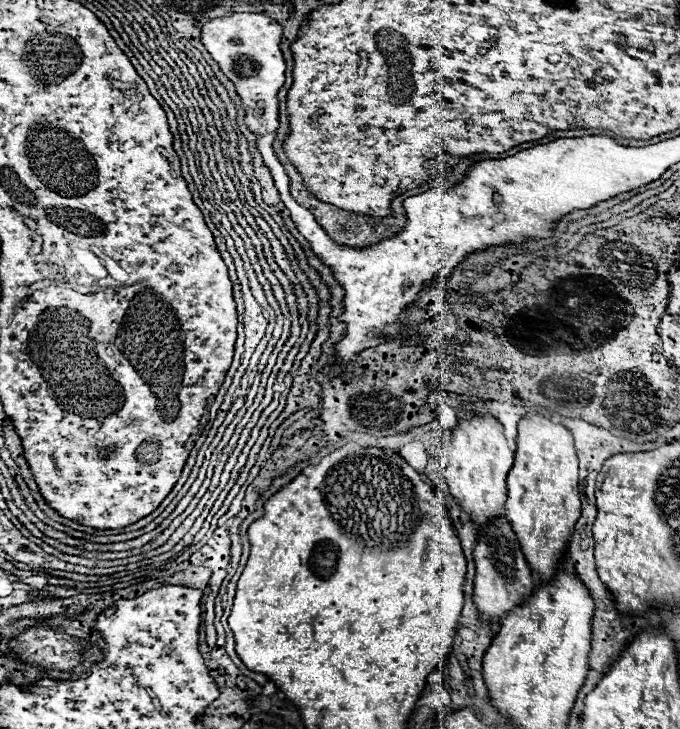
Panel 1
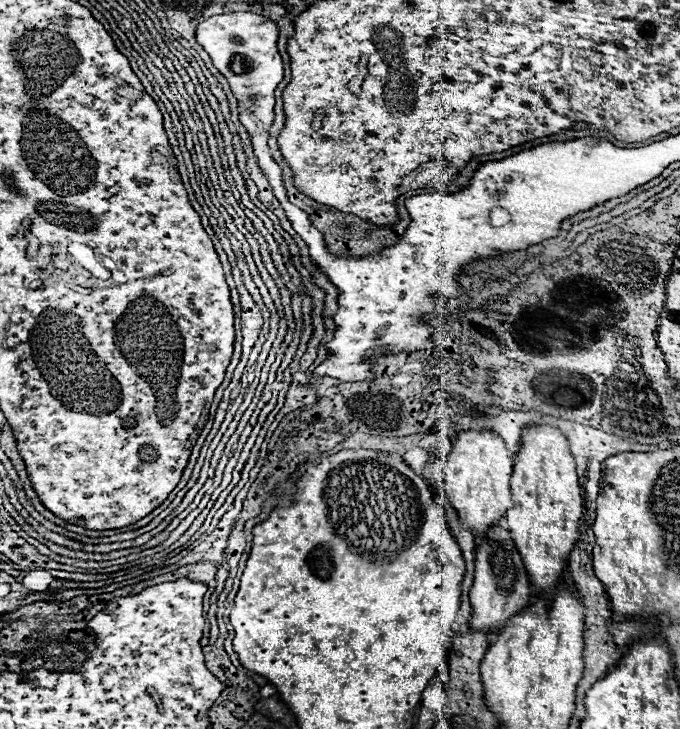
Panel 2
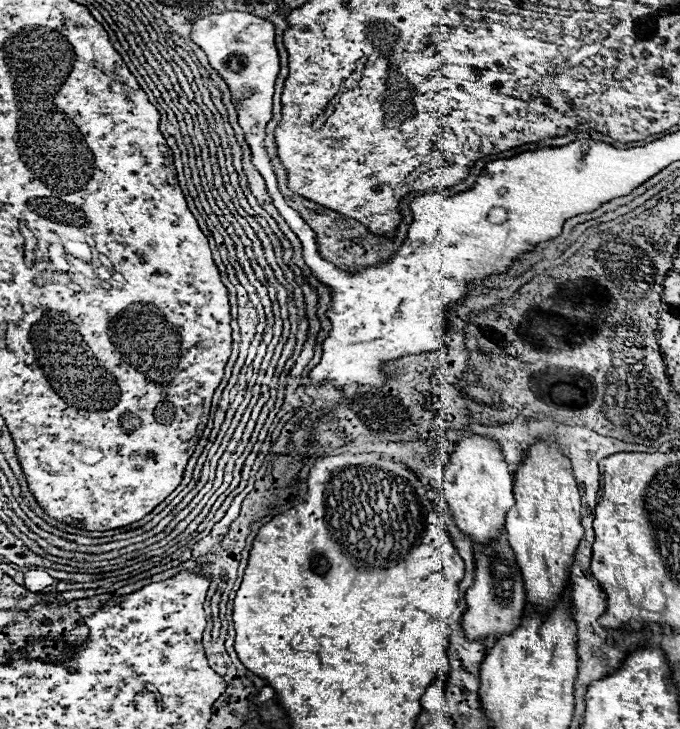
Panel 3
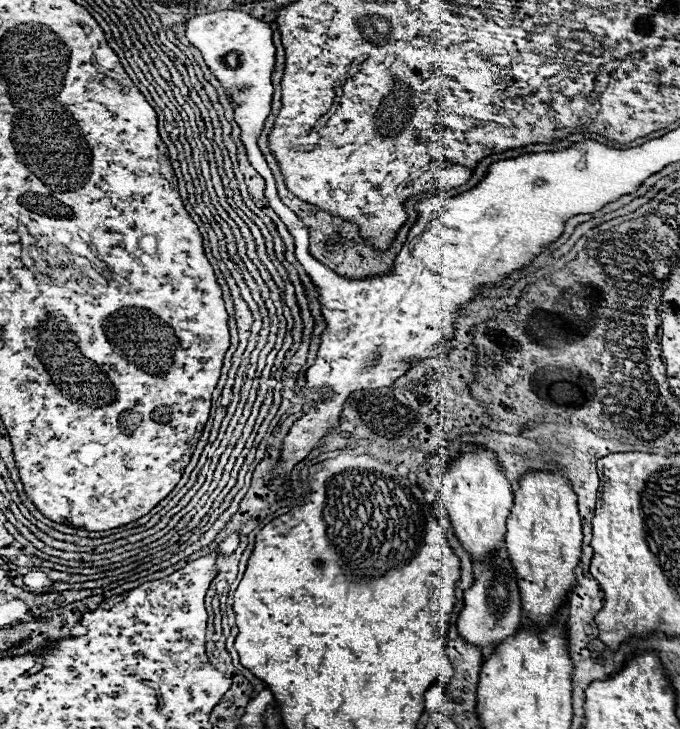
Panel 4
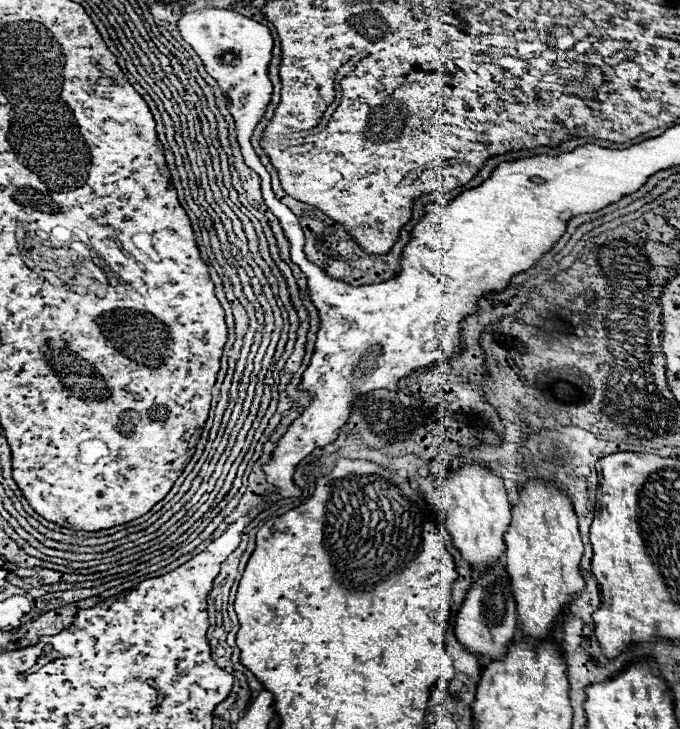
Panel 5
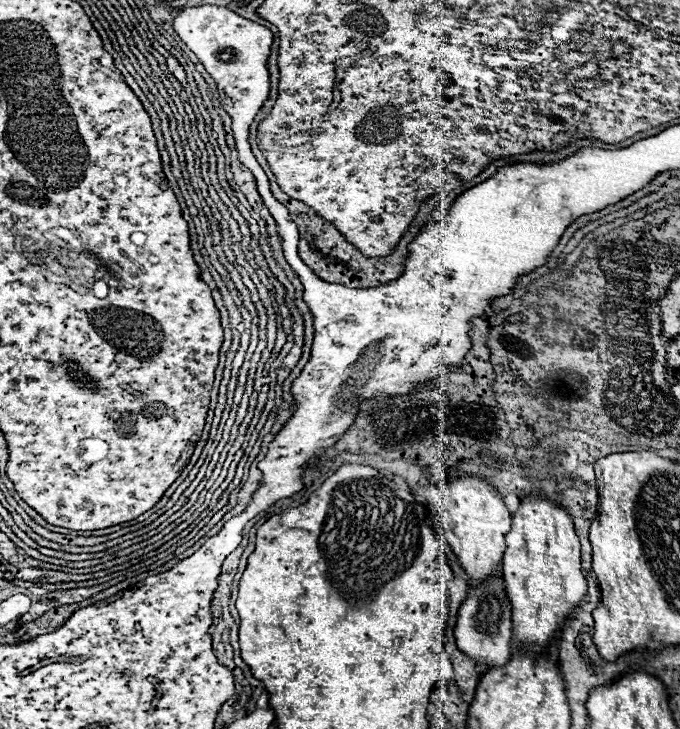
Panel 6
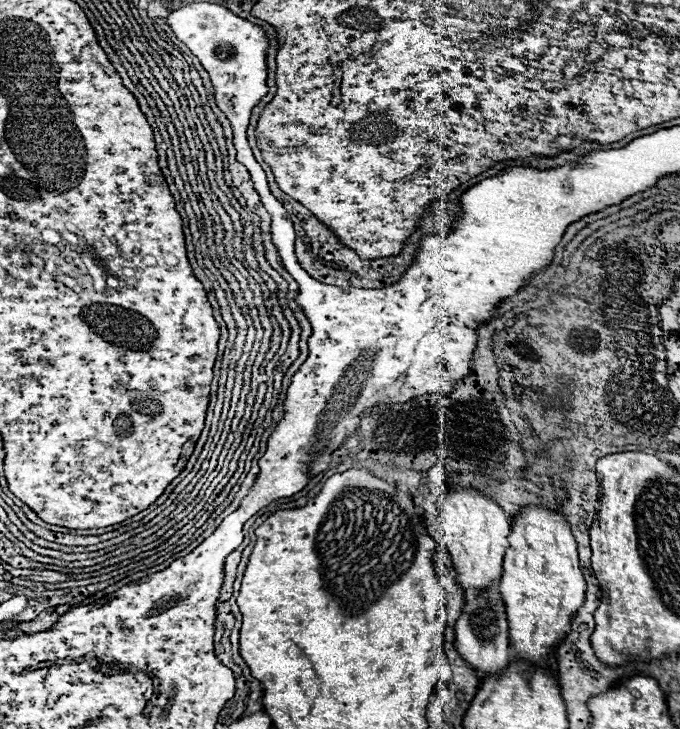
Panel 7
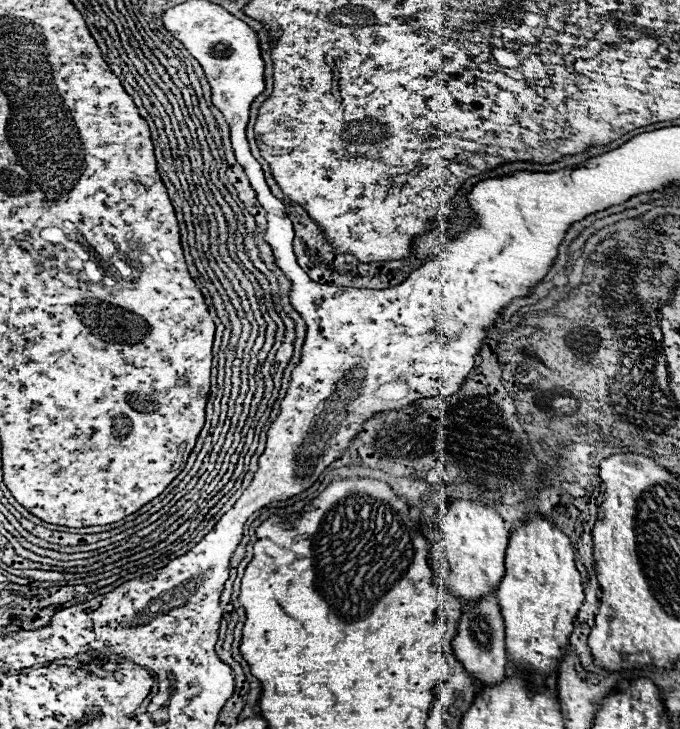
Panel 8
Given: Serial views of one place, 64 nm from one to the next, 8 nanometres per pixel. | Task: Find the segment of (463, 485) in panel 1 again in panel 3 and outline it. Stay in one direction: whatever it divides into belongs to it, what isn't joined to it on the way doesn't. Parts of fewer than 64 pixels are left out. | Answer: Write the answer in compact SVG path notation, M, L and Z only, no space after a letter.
M484 436L462 438L444 468L442 496L450 504L454 522L462 532L468 534L474 546L486 546L490 538L496 538L500 528L504 528L506 512L514 506L512 476L500 444Z

